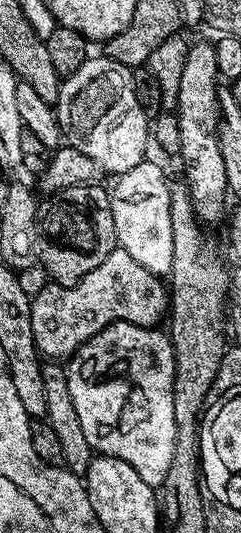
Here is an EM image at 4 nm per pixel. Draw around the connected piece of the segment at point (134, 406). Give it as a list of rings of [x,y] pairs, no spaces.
[[[111,323],[78,348],[66,370],[70,397],[74,397],[74,410],[78,412],[78,425],[82,425],[82,433],[86,433],[86,441],[90,441],[93,452],[113,455],[134,465],[134,469],[138,469],[138,477],[142,477],[146,485],[153,489],[163,488],[176,448],[172,392],[176,354],[172,351],[171,338],[165,332],[163,335],[160,329],[139,327],[133,323]]]

